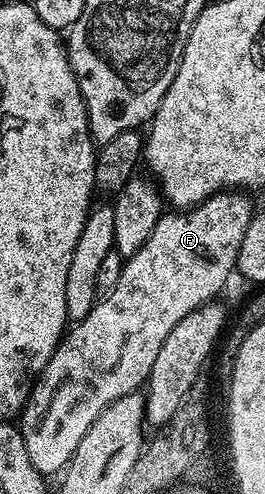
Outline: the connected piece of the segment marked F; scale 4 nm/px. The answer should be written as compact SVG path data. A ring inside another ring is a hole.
M224 191L215 193L194 209L164 212L157 227L153 227L153 235L145 239L145 247L124 260L117 287L113 287L111 293L100 296L83 321L70 326L49 363L36 377L35 386L31 388L27 404L17 421L25 447L29 450L29 459L39 473L58 474L66 469L77 451L77 443L81 443L85 431L93 427L110 401L136 392L146 382L157 360L157 351L161 351L161 343L165 343L169 331L173 331L173 327L177 327L189 311L220 296L218 293L230 279L231 273L233 277L235 260L241 247L245 228L243 197L244 194L239 191Z

